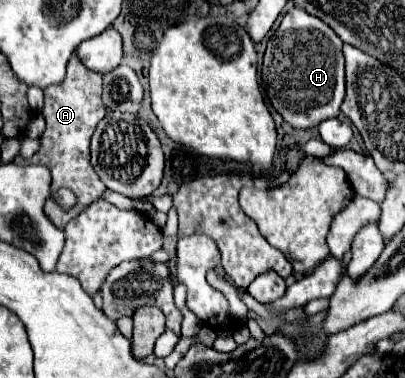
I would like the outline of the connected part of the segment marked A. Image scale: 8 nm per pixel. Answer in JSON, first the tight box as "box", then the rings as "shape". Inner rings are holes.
{"box":[19,52,105,230],"shape":[[[77,52],[71,54],[69,66],[67,66],[67,76],[65,82],[59,86],[49,86],[45,88],[45,106],[43,106],[43,116],[45,116],[45,132],[39,138],[41,148],[29,158],[29,160],[19,160],[21,164],[41,164],[51,170],[51,192],[57,192],[61,188],[67,188],[75,194],[77,202],[71,208],[61,208],[53,196],[45,200],[45,214],[47,218],[63,230],[65,224],[83,210],[83,206],[99,200],[105,194],[105,186],[95,174],[93,166],[89,164],[89,144],[91,136],[95,132],[95,126],[105,118],[105,106],[101,102],[101,74],[89,70],[77,56]]]}

